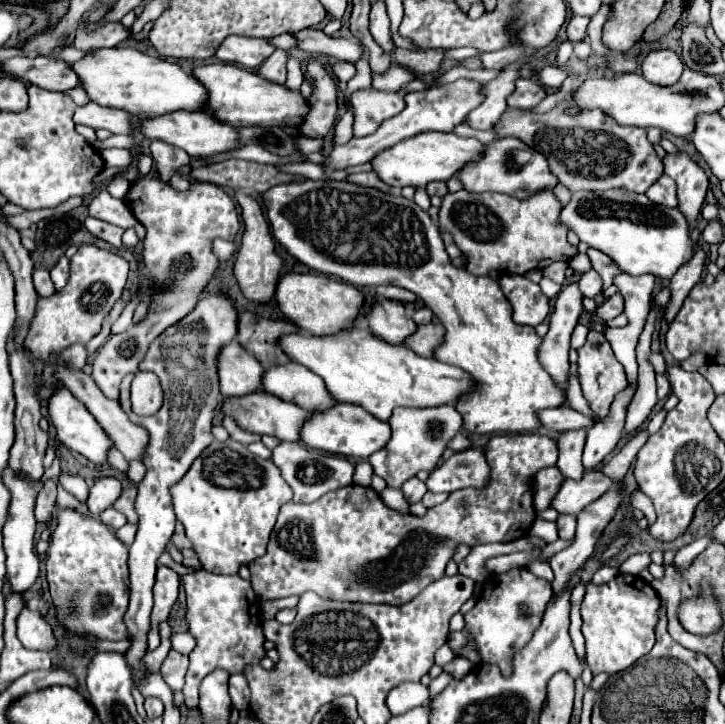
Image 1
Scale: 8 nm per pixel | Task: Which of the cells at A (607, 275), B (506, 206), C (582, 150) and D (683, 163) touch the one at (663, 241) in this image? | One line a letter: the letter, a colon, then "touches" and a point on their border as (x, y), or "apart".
A: touches (609, 257)
B: touches (561, 224)
C: touches (609, 189)
D: touches (683, 215)

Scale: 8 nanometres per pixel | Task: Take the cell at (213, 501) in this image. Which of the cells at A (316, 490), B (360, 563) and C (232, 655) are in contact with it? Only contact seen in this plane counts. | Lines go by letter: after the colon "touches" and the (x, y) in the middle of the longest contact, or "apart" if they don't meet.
A: touches (283, 477)
B: touches (271, 532)
C: touches (219, 573)

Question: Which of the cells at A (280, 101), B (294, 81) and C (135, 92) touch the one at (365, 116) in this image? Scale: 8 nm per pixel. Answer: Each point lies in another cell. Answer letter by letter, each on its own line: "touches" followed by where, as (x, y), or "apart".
A: apart
B: apart
C: apart

